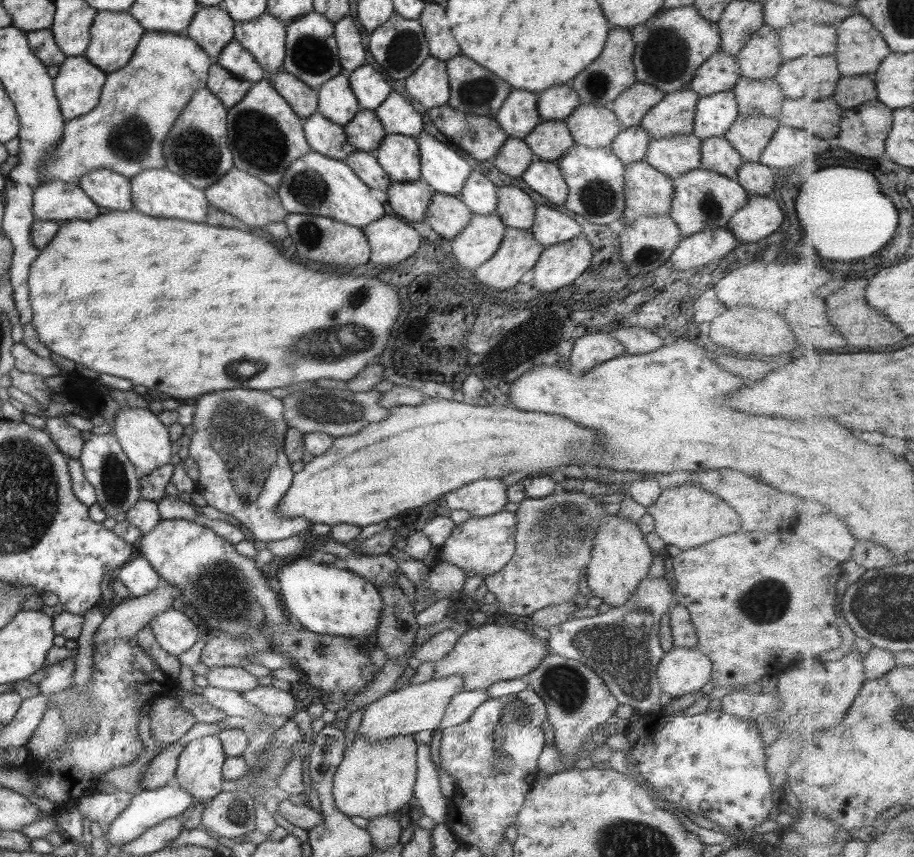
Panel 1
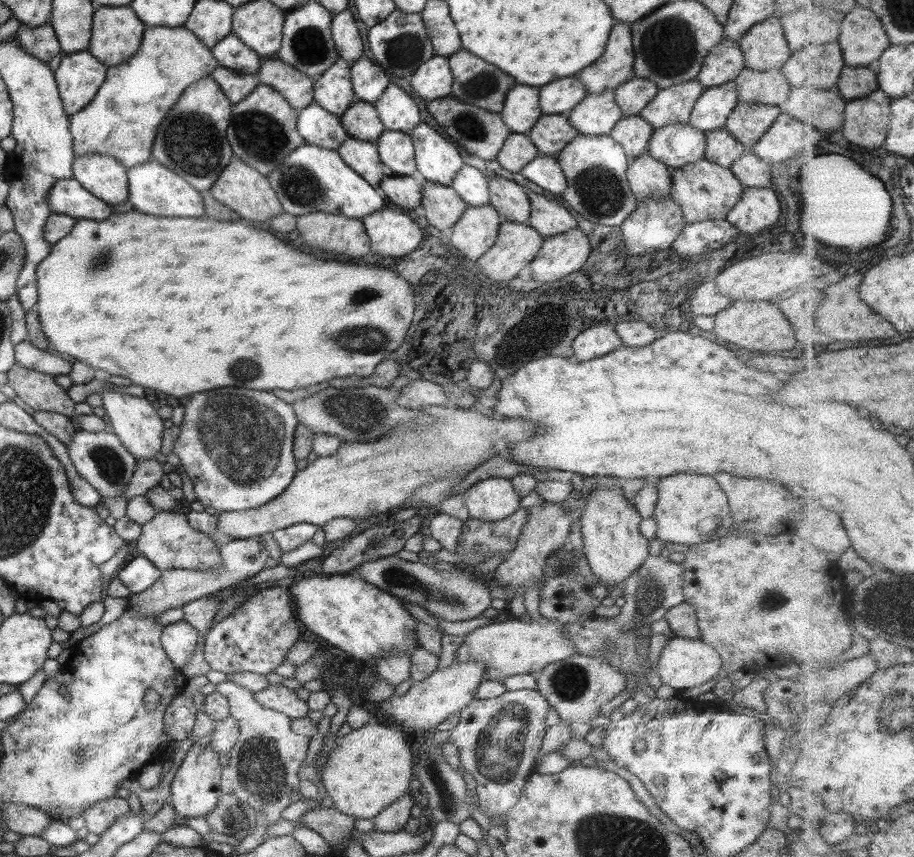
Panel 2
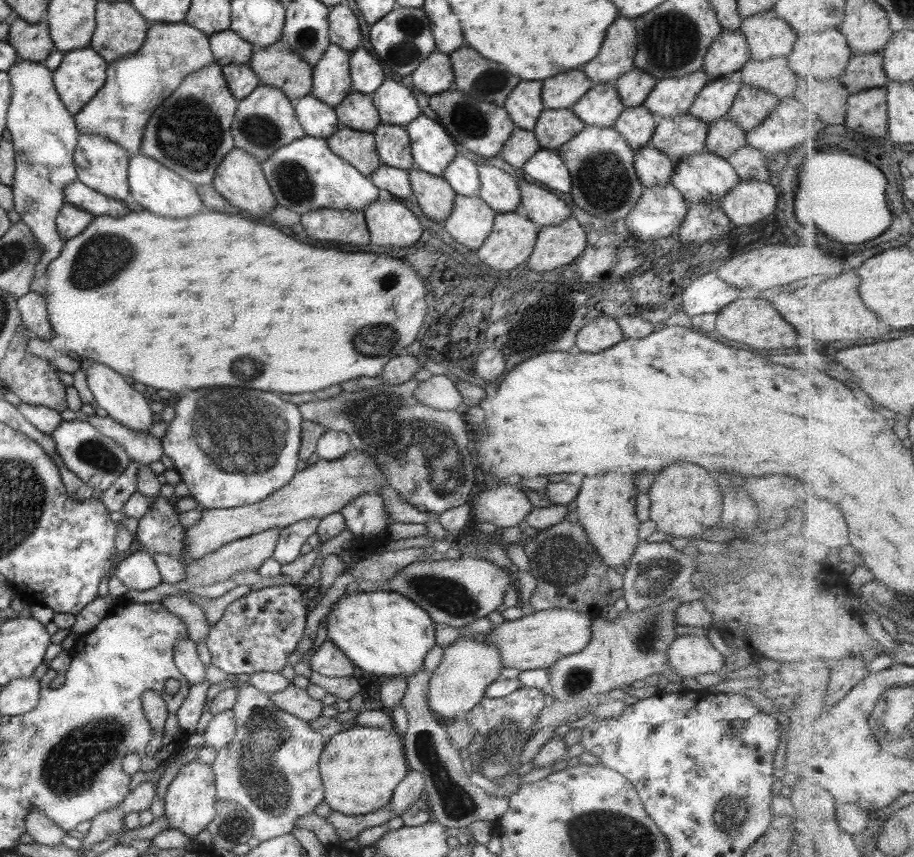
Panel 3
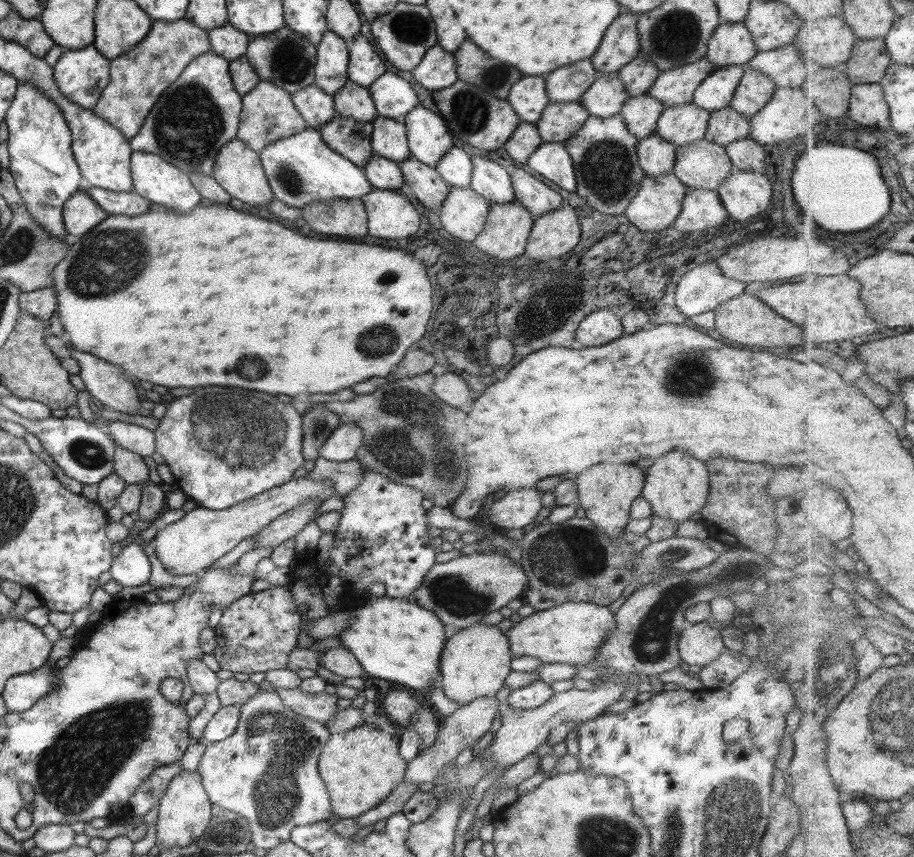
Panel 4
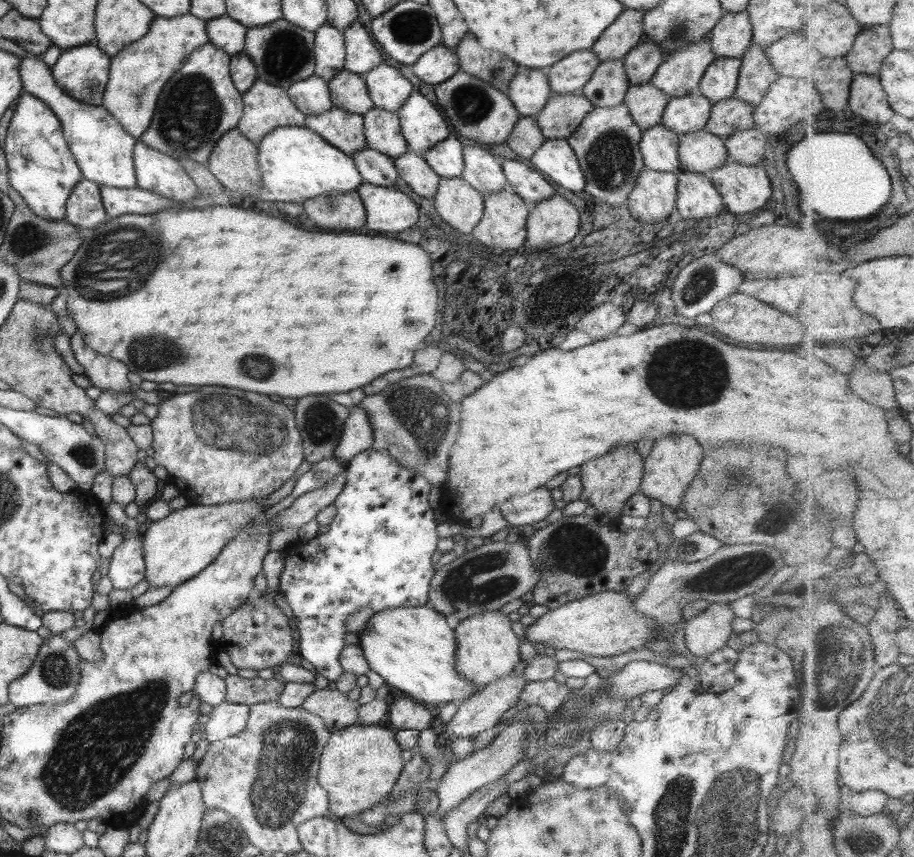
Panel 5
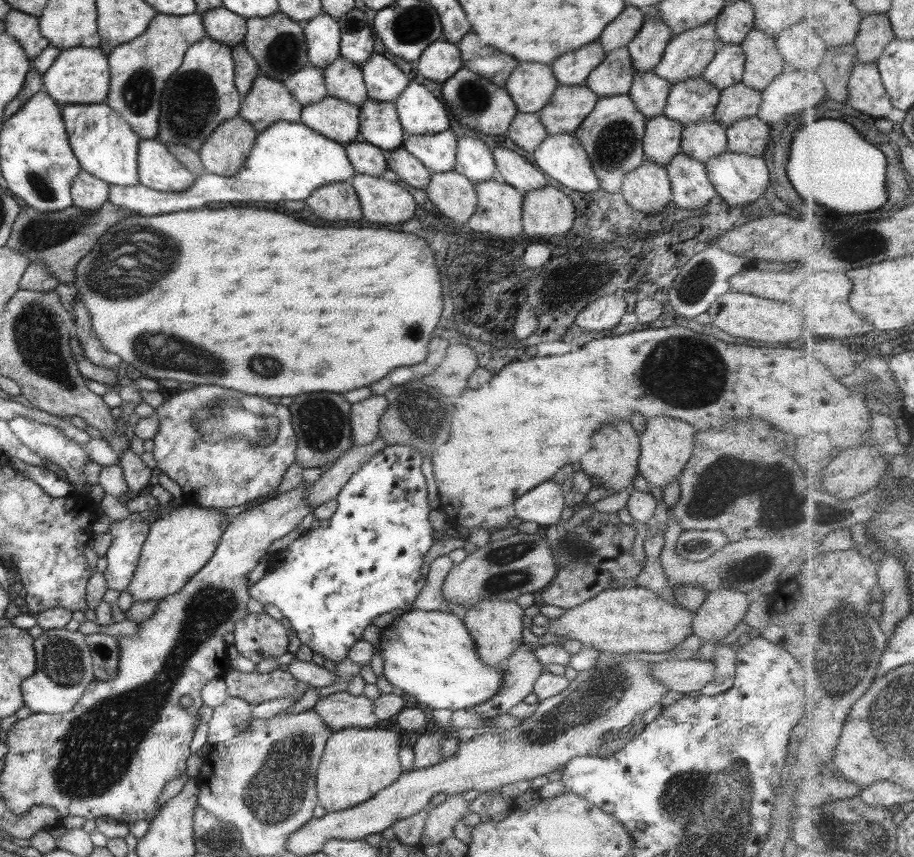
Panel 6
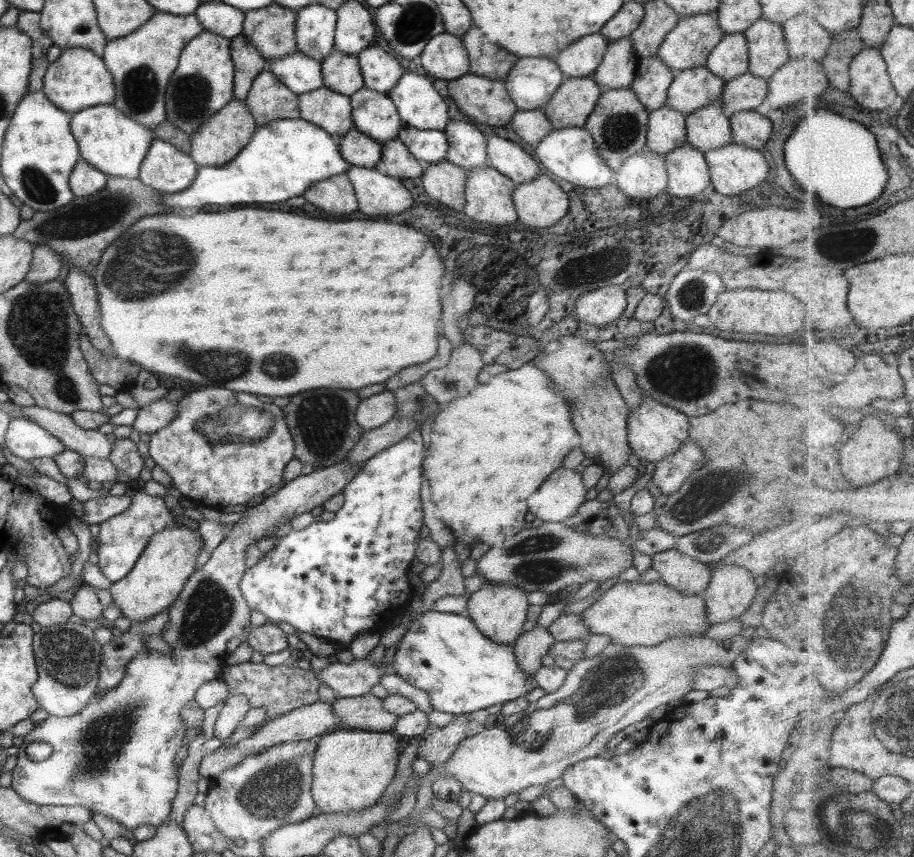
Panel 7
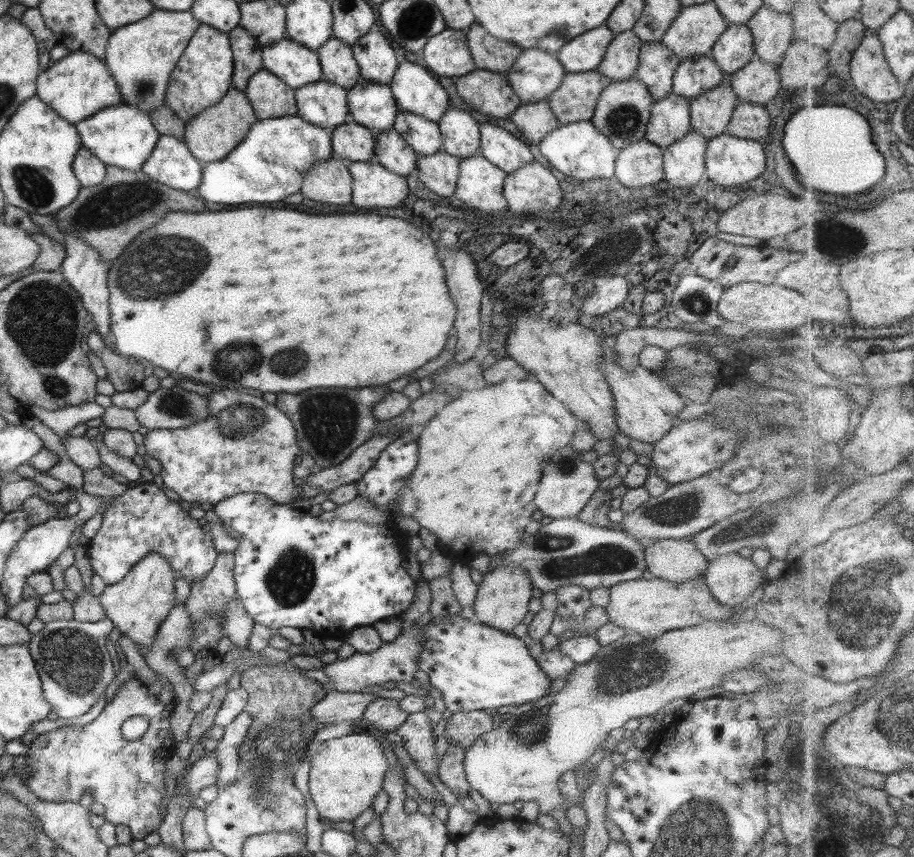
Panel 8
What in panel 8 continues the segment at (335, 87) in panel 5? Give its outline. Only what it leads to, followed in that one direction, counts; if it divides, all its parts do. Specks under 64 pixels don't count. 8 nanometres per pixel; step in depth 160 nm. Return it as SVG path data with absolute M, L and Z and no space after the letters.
M331 36L315 52L318 54L322 80L346 91L355 86L360 74L350 46Z

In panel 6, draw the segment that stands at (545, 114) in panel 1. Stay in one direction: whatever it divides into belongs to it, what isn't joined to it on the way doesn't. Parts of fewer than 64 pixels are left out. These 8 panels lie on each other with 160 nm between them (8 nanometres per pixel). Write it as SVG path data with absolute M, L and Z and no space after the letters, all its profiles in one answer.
M593 41L579 50L563 53L563 56L559 56L549 65L558 85L583 86L591 69L595 68L605 55L598 41Z

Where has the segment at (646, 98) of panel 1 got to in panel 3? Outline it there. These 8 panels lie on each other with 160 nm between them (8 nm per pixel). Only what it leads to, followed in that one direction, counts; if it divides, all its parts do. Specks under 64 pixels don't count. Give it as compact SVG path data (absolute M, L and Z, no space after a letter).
M635 67L614 80L614 85L624 108L642 104L655 86L656 79Z

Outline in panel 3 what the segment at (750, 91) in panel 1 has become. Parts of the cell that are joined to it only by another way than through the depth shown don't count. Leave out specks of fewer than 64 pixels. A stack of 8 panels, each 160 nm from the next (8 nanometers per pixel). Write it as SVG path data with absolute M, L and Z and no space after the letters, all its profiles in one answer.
M778 57L765 61L749 60L739 69L741 85L764 89L777 99L792 96L797 77L787 67L787 58Z

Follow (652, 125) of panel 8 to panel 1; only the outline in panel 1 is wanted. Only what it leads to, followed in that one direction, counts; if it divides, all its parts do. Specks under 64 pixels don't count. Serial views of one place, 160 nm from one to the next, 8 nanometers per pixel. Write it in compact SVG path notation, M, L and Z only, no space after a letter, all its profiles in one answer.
M644 160L624 165L623 200L625 208L618 218L621 224L640 216L661 216L670 212L672 179L657 172Z

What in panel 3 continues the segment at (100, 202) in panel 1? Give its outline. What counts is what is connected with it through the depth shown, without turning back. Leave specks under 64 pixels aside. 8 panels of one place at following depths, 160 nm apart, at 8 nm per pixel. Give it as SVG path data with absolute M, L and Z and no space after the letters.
M80 134L76 147L74 148L72 159L75 165L76 178L87 188L116 200L128 202L127 167L130 155L114 142L99 136L98 134Z

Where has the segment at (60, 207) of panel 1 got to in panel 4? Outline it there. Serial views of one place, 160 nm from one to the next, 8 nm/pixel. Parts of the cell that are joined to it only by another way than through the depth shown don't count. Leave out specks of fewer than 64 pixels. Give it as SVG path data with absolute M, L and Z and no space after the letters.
M84 183L80 188L108 215L137 216L147 212L147 206L153 208L149 201L137 196L133 191L111 192Z

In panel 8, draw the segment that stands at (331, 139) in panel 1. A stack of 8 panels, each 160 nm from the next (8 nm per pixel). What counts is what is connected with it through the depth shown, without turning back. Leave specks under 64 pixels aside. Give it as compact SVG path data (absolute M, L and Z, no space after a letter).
M283 38L271 46L263 46L262 68L280 78L289 88L301 88L319 81L318 54Z

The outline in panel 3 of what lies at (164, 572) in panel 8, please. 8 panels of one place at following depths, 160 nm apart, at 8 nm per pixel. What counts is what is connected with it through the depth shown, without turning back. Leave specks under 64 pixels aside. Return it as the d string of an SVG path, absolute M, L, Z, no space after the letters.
M351 449L337 460L318 460L315 464L306 467L301 472L296 472L293 479L279 488L279 491L271 493L267 499L261 500L259 503L251 504L243 507L222 508L222 509L204 509L202 511L202 519L197 524L185 528L186 547L183 550L183 564L195 562L201 556L207 556L211 552L215 552L221 545L228 542L239 540L271 528L285 528L289 524L305 520L305 518L323 518L334 512L341 512L345 505L349 505L353 499L363 495L363 493L378 493L379 487L387 486L385 476L377 466L375 460L371 460L365 456L363 452Z

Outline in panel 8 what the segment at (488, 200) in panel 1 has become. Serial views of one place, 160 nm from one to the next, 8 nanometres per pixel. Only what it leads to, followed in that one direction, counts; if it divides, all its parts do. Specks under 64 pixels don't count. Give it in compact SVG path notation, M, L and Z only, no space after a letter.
M398 109L392 129L417 156L431 156L442 150L442 136L435 122Z

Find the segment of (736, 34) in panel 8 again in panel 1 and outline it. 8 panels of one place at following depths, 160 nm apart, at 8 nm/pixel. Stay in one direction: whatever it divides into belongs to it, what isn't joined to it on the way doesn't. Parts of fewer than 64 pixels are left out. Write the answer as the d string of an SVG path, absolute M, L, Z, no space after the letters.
M732 90L699 97L694 110L692 134L701 141L712 136L724 136L737 115Z

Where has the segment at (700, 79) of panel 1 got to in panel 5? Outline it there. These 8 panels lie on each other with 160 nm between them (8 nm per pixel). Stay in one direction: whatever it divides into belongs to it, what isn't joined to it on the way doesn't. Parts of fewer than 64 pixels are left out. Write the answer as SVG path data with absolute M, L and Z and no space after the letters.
M745 10L723 13L707 35L715 57L743 58L752 44L751 25Z

